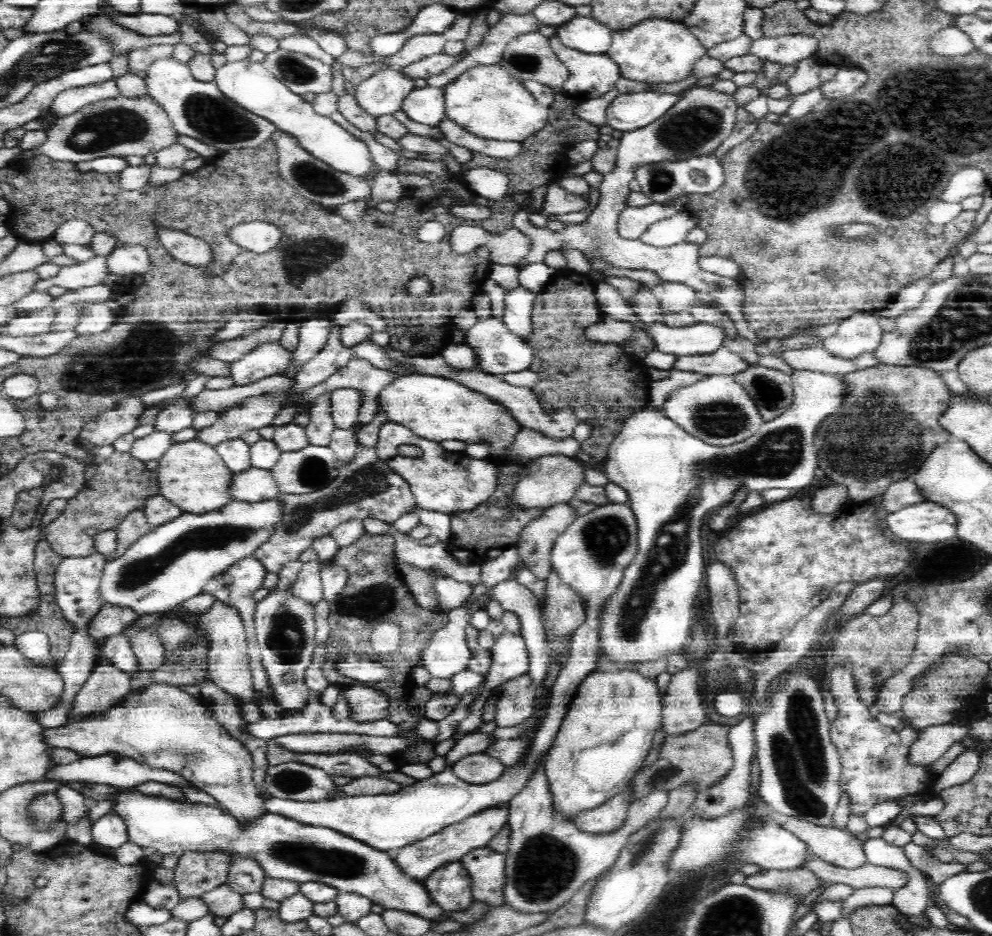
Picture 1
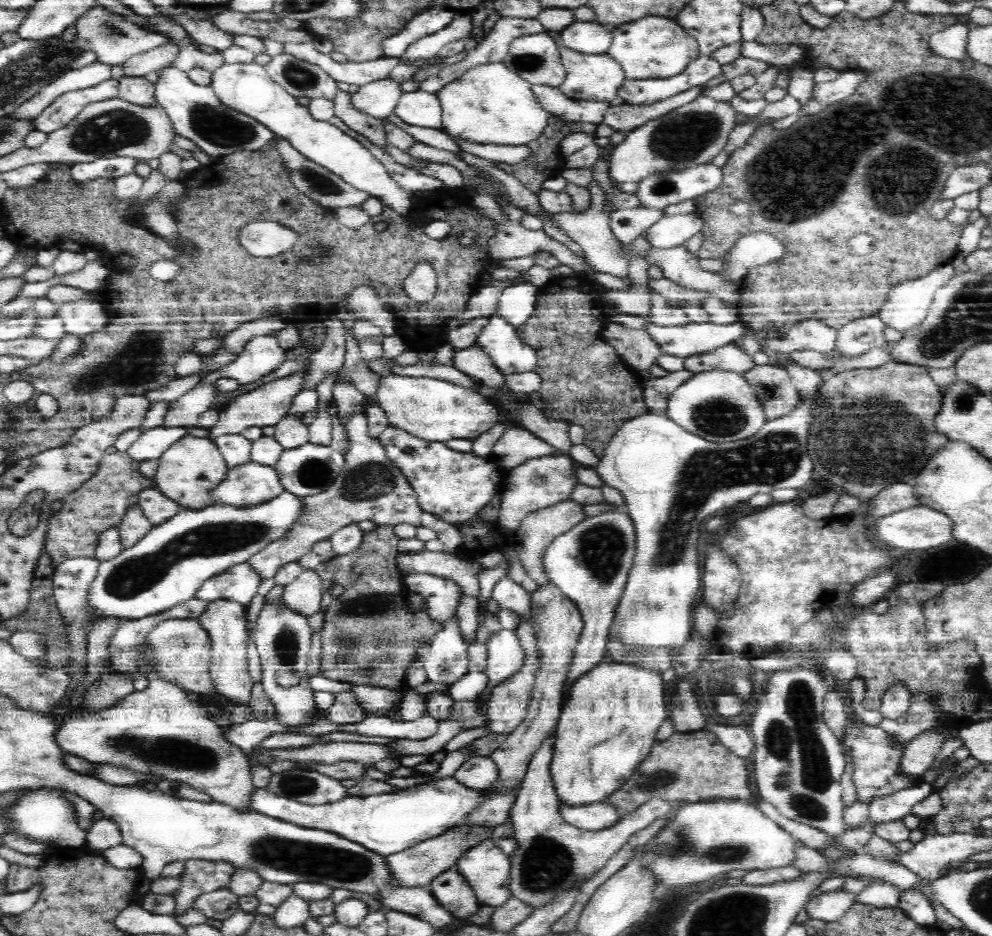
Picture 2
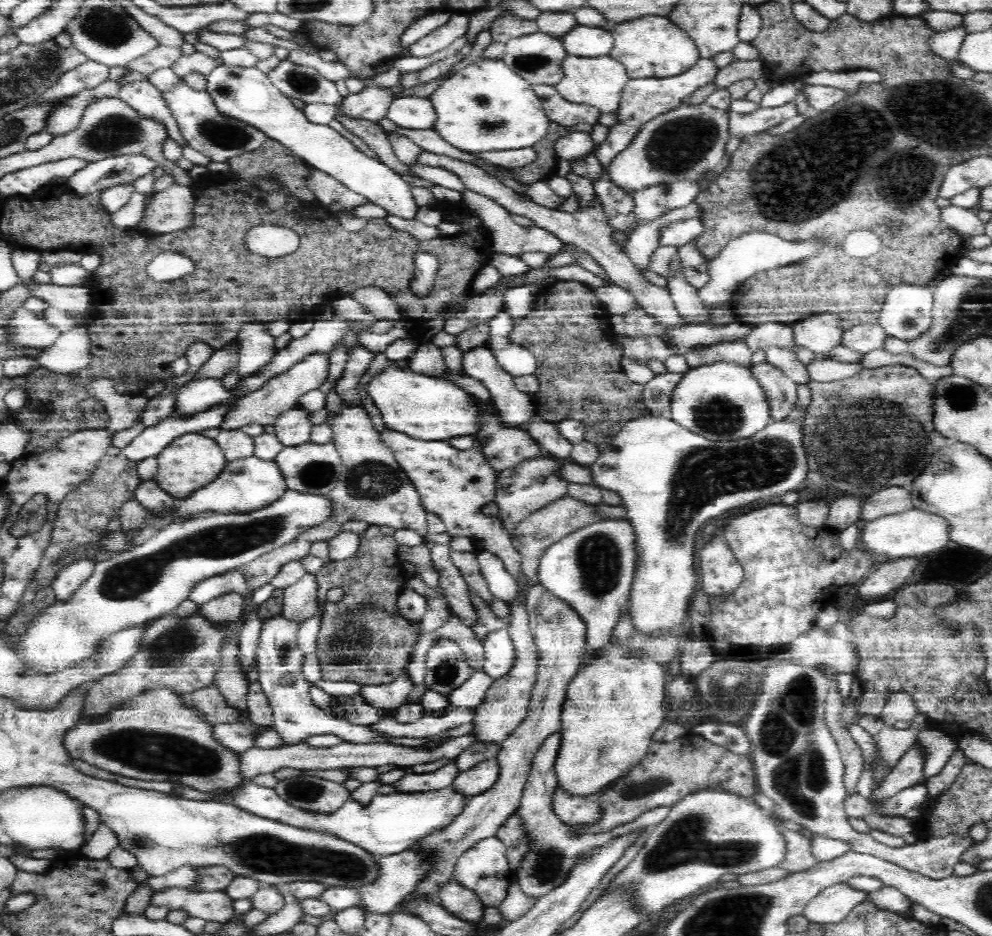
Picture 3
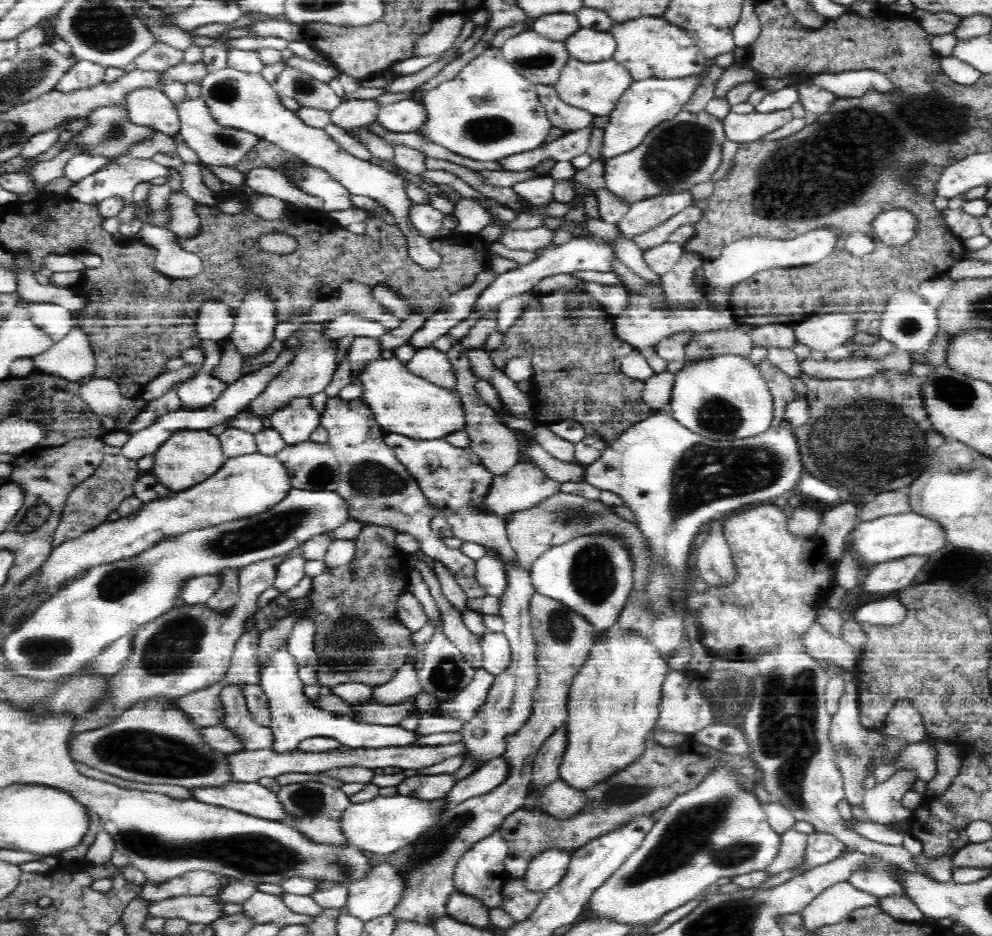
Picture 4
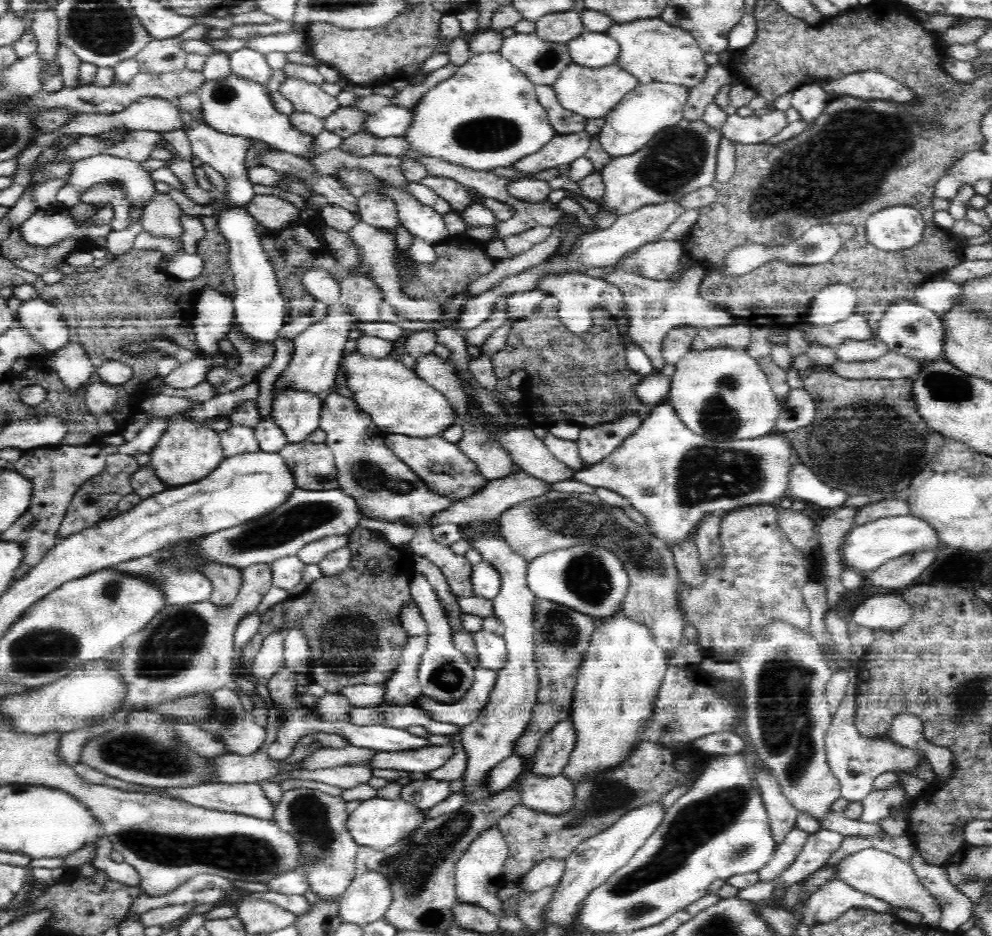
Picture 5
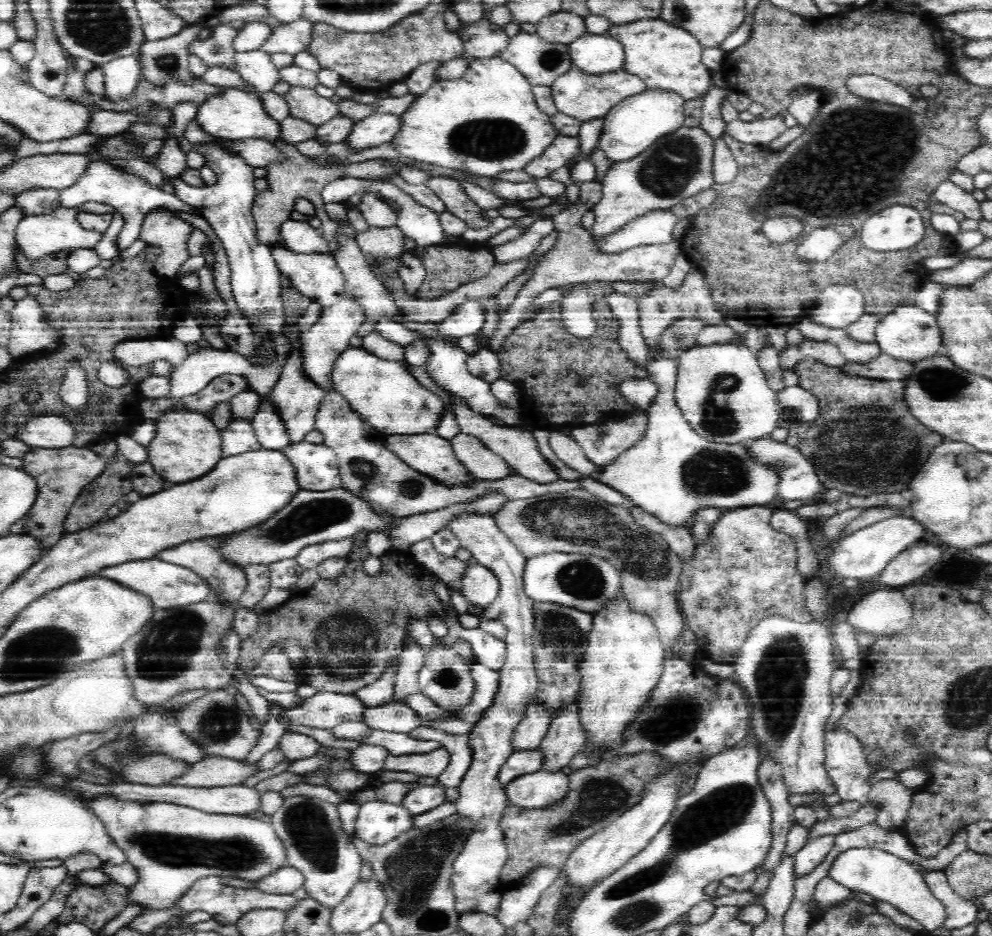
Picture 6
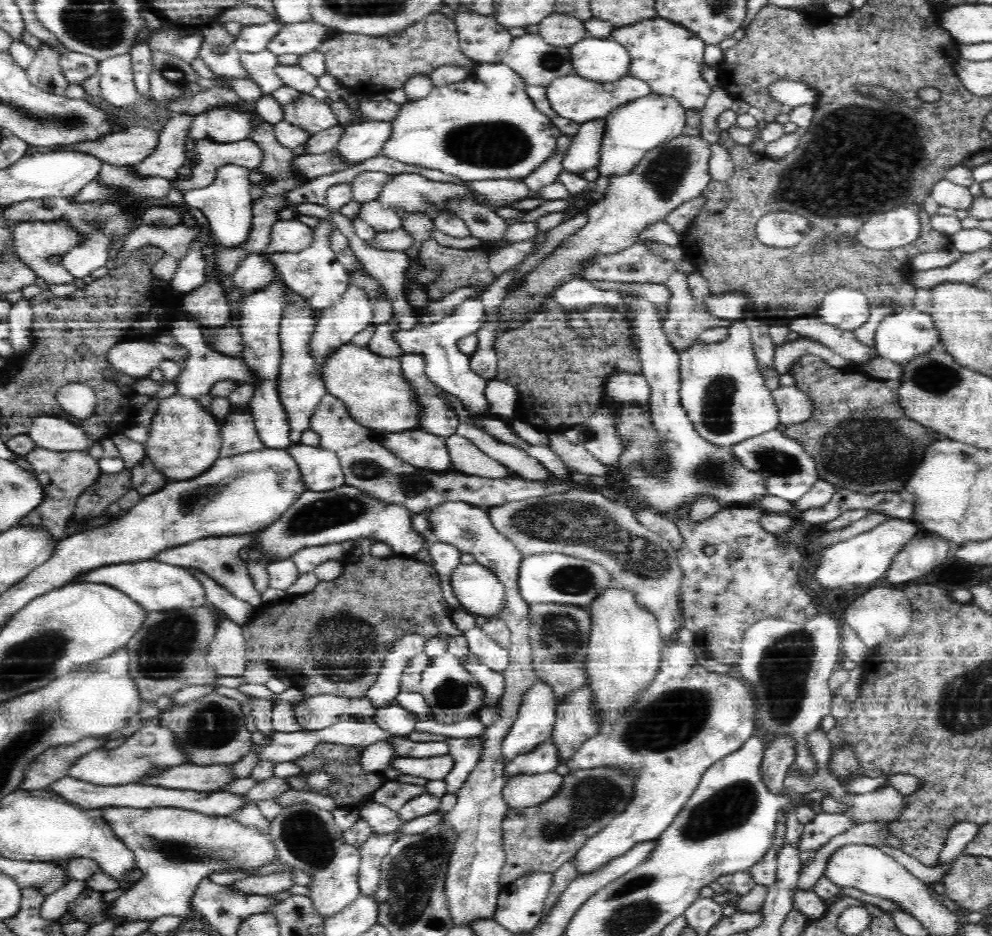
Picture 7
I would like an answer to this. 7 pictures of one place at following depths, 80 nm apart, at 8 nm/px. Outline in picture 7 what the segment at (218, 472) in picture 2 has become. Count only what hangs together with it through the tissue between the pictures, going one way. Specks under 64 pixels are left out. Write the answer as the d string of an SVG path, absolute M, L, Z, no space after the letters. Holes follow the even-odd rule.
M170 394L151 420L150 440L145 443L147 458L169 481L195 479L208 472L221 457L221 425L194 399Z

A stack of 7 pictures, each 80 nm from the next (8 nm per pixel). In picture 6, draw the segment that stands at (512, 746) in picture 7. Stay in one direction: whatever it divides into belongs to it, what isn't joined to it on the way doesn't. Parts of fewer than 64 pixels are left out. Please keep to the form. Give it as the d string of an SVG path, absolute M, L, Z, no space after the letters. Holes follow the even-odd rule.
M536 704L529 708L528 716L520 723L513 736L513 747L516 751L532 750L538 747L542 736L546 734L551 723L549 712L542 708L537 708Z

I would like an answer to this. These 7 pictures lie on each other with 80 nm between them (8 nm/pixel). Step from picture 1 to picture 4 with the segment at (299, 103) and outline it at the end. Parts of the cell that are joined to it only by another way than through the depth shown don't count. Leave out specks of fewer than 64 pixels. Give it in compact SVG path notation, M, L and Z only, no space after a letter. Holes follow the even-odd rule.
M226 65L214 72L208 72L201 82L202 97L208 102L207 105L220 124L255 132L262 139L274 142L284 150L303 158L309 166L324 169L332 179L345 186L349 193L374 199L379 208L394 216L396 226L408 236L409 257L420 269L435 271L441 265L440 254L428 248L428 240L419 236L410 220L413 200L407 193L409 181L386 166L350 154L343 144L338 144L332 135L326 132L325 127L306 124L296 110L284 106L282 96L278 95L273 84L268 82L261 72L246 72Z

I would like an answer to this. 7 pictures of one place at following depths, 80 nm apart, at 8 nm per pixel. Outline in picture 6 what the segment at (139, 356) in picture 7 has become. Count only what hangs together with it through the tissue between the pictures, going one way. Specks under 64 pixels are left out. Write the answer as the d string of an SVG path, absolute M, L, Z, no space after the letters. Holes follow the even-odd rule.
M174 336L124 340L116 346L114 354L114 359L126 366L142 366L157 360L166 360L174 367L182 364L190 355L185 343Z

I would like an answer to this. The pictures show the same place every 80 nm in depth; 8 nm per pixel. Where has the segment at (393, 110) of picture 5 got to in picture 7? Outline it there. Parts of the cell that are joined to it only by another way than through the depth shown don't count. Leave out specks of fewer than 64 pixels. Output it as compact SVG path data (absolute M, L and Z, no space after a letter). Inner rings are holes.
M360 120L348 124L337 149L348 160L375 157L393 133L393 120Z

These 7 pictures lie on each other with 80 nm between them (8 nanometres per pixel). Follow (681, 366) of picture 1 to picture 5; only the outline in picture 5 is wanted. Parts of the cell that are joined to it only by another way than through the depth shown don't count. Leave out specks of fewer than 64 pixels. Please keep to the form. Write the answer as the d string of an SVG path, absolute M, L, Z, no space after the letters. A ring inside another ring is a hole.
M740 324L699 330L690 344L690 351L730 348L747 352L752 340L751 325Z

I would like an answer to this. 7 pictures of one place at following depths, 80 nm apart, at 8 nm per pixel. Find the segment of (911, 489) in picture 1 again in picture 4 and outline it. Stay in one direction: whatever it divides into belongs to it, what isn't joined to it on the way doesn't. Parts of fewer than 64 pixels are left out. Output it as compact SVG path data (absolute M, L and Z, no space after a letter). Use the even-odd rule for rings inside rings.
M902 490L882 492L872 502L861 504L859 518L860 521L869 521L881 516L911 512L910 504L911 500L908 498L908 494L904 494Z

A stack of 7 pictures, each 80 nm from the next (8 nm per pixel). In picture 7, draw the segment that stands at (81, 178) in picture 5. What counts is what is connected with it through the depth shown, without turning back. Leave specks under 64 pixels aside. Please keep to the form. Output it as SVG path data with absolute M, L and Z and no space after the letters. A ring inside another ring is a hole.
M103 173L88 178L82 188L72 192L72 196L66 196L66 201L76 204L104 203L118 207L126 221L127 228L123 231L124 241L128 240L143 223L144 211L154 207L166 207L179 209L180 204L173 202L166 196L151 196L135 192L123 184L108 184L102 178Z

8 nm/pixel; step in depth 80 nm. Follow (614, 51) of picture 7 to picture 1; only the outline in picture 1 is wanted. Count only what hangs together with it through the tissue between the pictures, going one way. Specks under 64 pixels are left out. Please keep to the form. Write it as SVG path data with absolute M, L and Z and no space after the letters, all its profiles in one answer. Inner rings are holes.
M578 14L564 24L556 26L556 36L566 46L589 55L607 53L614 33L606 24L596 21L594 17Z

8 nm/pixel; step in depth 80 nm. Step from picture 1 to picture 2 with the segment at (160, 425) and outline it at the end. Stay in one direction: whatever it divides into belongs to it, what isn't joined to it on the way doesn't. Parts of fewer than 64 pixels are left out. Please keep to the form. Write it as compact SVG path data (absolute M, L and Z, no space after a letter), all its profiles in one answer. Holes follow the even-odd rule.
M198 382L190 392L168 403L162 425L186 430L197 427L200 414L210 409L212 394L217 391L216 385Z

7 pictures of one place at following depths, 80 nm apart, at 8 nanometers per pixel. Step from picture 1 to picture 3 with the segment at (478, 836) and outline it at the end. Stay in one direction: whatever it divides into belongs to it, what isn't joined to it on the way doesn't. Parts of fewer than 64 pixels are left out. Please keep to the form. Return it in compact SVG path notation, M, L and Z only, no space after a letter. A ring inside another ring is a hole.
M410 847L396 854L389 854L379 858L379 864L382 865L382 875L379 876L378 883L371 884L368 887L359 889L361 893L362 907L366 908L366 913L388 913L397 910L398 901L405 893L412 892L423 883L428 875L437 867L439 861L439 852L419 847Z

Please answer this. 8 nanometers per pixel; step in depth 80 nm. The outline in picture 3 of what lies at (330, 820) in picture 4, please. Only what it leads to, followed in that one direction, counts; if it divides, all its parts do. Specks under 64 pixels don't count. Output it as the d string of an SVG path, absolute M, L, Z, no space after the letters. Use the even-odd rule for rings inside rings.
M293 771L288 778L276 780L274 790L298 808L336 809L351 798L343 783L328 780L317 771Z

